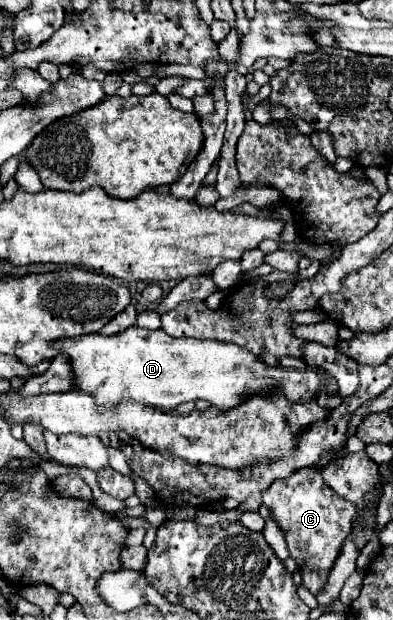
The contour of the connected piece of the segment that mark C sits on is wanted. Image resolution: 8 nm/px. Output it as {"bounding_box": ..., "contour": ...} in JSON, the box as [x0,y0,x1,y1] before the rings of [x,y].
{"bounding_box":[262,468,356,596],"contour":[[[302,468],[294,472],[294,476],[274,482],[270,490],[262,492],[262,500],[282,528],[290,556],[298,562],[302,586],[306,586],[316,596],[324,590],[328,574],[340,556],[346,536],[350,534],[350,524],[356,514],[354,504],[334,496],[334,492],[326,488],[320,470],[314,468]]]}

